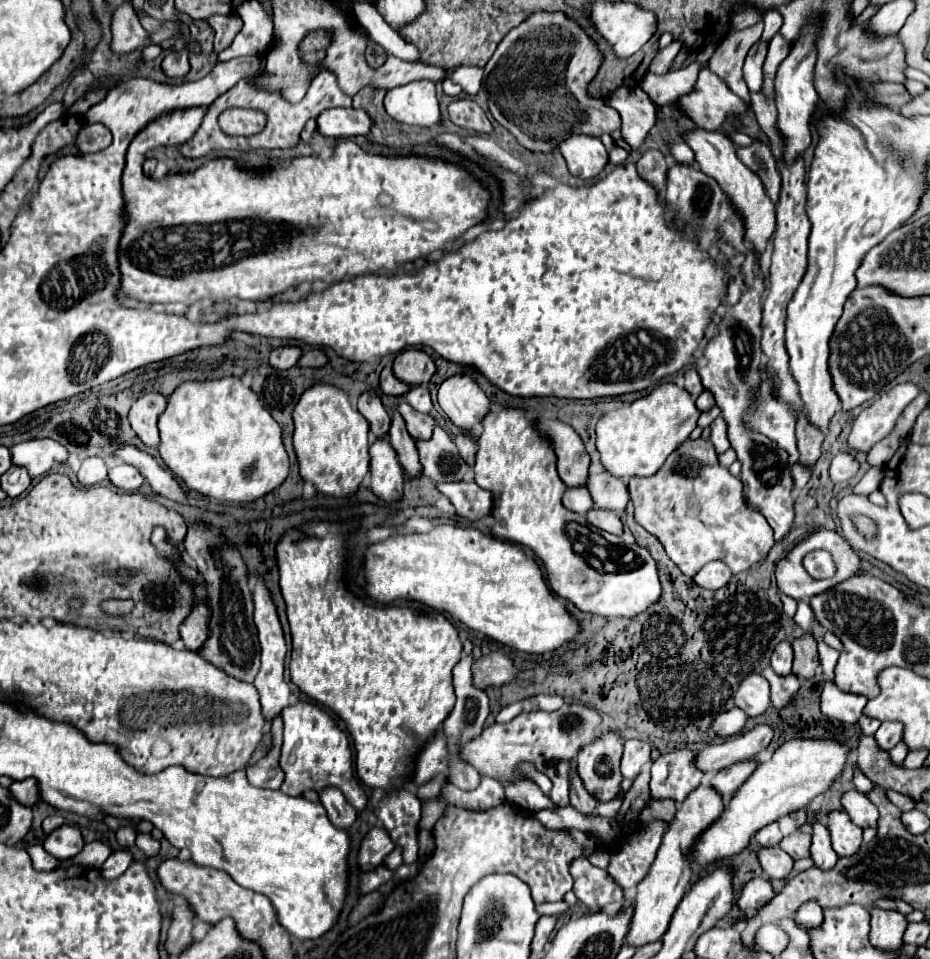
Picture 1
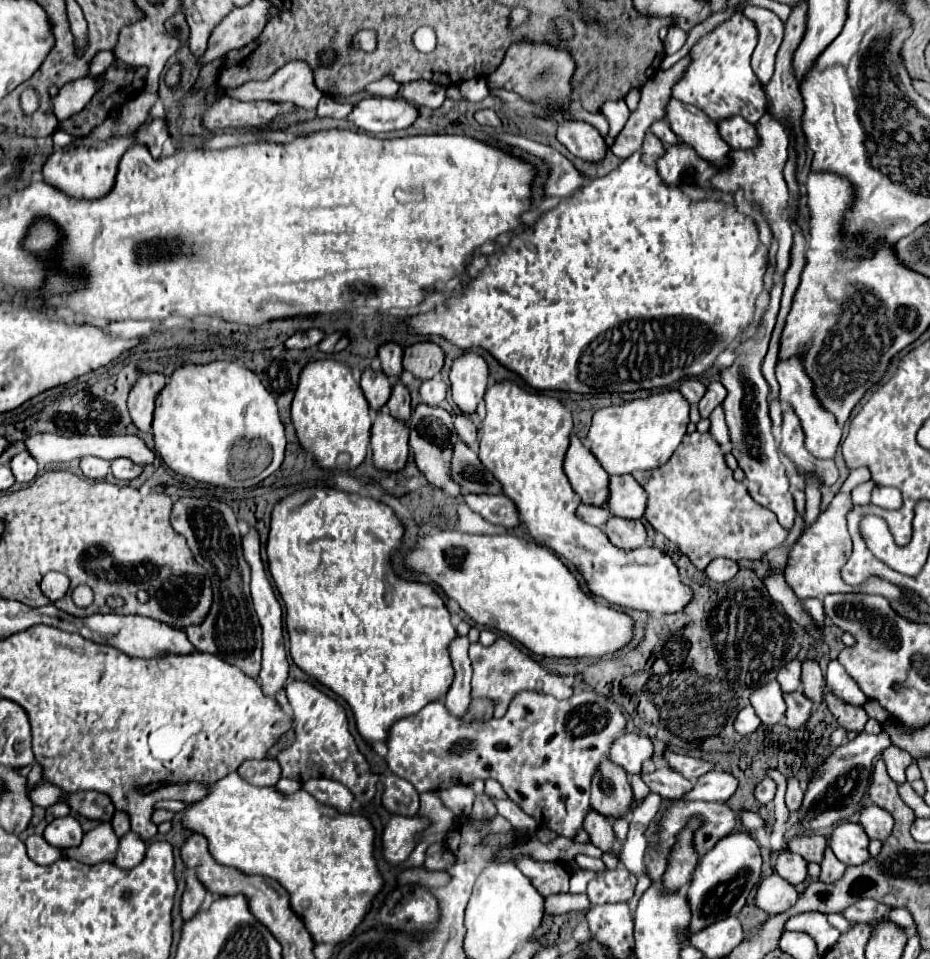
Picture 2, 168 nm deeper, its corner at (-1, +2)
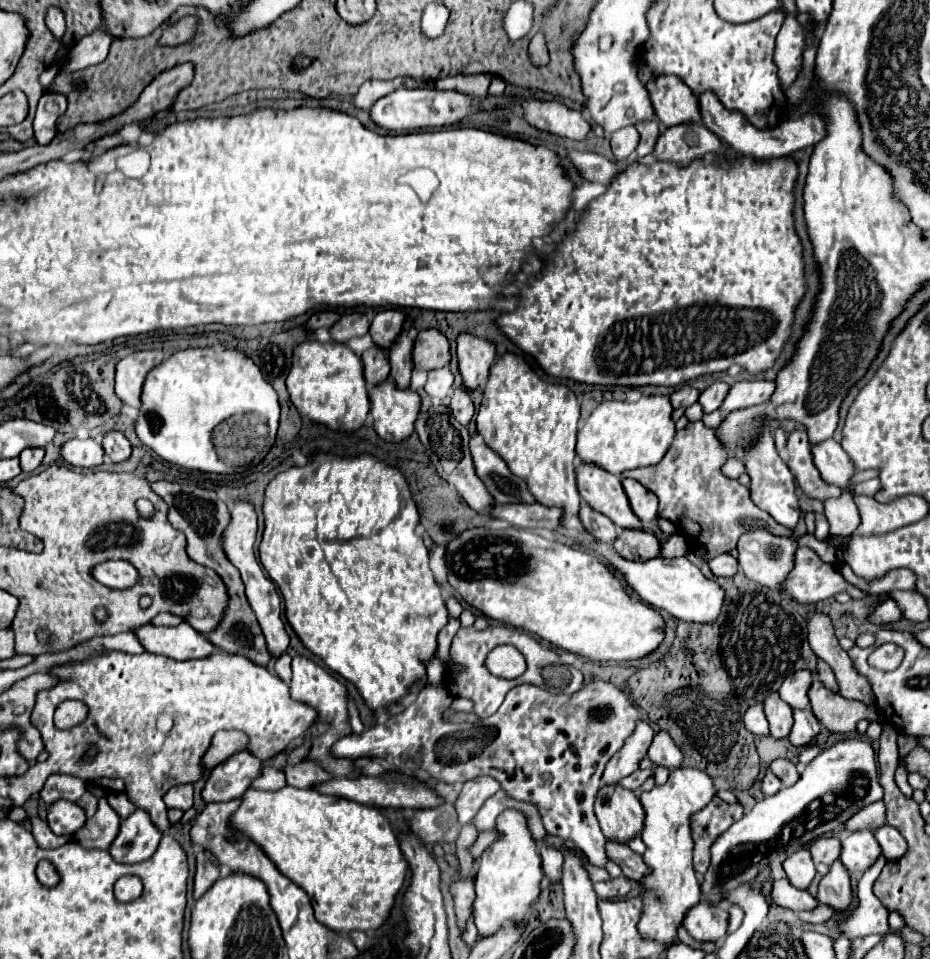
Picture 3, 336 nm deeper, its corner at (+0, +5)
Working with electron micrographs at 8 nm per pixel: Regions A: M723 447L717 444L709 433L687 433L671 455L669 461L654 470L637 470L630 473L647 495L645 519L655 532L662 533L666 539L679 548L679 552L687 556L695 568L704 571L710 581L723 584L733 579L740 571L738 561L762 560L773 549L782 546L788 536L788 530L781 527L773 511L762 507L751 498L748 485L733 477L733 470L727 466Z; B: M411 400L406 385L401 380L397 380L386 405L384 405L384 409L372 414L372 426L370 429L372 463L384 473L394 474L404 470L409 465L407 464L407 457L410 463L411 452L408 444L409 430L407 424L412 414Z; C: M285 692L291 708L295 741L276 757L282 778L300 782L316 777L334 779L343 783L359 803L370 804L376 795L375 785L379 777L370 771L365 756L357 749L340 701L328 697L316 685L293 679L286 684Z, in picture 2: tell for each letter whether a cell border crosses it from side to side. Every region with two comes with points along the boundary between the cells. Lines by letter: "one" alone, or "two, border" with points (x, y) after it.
A: two, border (736, 562), (731, 558), (715, 557), (704, 570)
B: two, border (384, 409), (395, 417), (406, 425)
C: one

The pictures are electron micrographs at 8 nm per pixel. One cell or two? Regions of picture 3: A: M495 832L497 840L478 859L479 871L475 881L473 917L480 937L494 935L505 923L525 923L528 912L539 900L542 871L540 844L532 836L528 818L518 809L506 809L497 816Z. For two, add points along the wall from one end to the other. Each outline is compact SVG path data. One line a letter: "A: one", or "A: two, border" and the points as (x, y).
A: one

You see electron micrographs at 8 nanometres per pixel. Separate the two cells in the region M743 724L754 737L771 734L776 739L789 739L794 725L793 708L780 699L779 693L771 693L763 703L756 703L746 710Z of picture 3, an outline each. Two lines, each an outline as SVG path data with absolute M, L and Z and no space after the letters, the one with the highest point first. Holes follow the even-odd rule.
M779 693L769 694L763 701L763 707L771 736L776 739L789 739L794 725L793 708L780 699Z
M756 703L746 710L743 724L751 734L754 734L754 737L770 734L769 722L766 719L766 713L764 713L763 703Z

